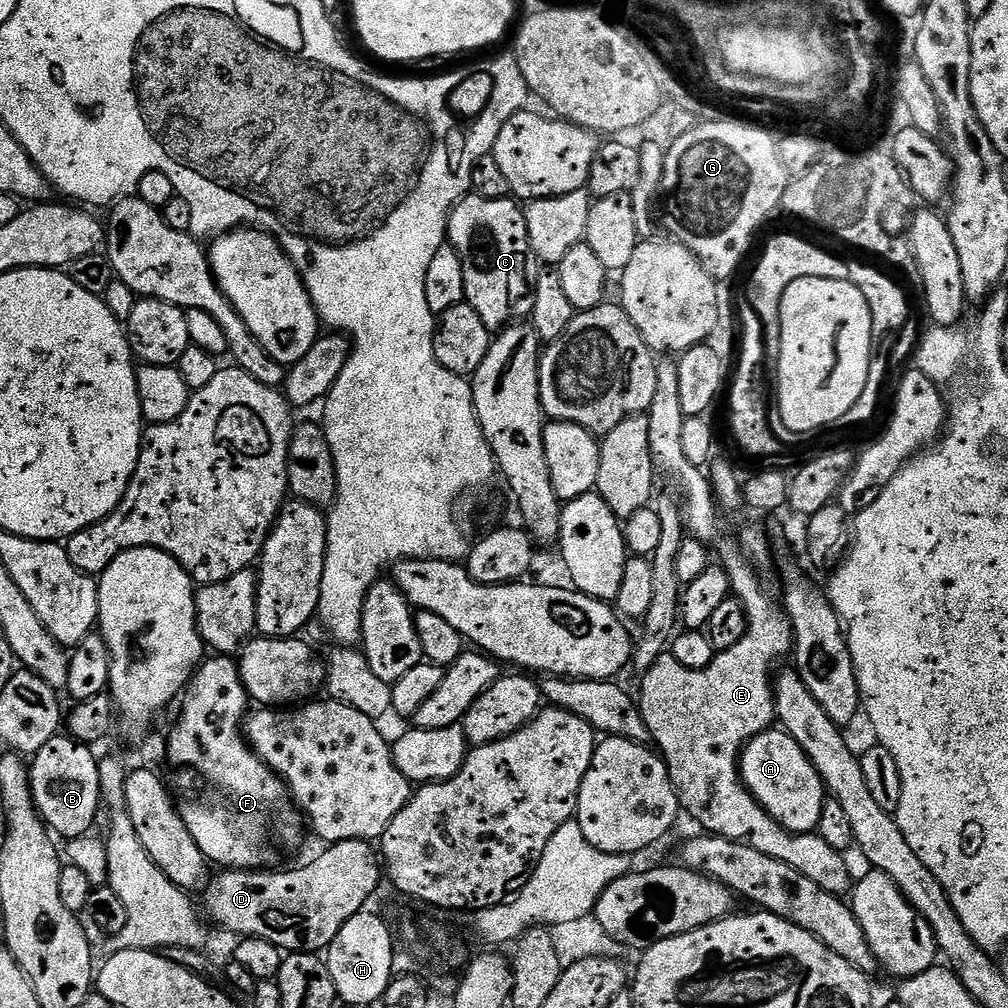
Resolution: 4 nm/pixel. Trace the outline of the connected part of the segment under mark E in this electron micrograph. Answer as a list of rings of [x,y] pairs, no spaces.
[[[735,539],[728,540],[720,548],[719,563],[726,570],[726,574],[730,578],[730,586],[732,587],[732,596],[740,601],[742,610],[746,610],[746,634],[742,634],[742,642],[734,642],[734,646],[730,646],[730,650],[722,650],[717,652],[714,659],[710,662],[710,666],[706,666],[702,670],[690,670],[686,666],[682,666],[682,662],[678,662],[671,656],[665,654],[658,658],[658,662],[654,662],[654,666],[650,666],[648,672],[643,673],[640,684],[640,696],[638,692],[638,703],[640,706],[640,713],[646,722],[646,726],[652,735],[651,743],[654,745],[655,751],[658,753],[664,765],[668,767],[668,776],[672,780],[672,785],[676,791],[676,797],[680,803],[681,809],[685,813],[689,812],[698,823],[701,824],[705,833],[721,836],[727,840],[733,840],[739,844],[750,846],[750,850],[758,850],[758,854],[766,854],[766,858],[778,858],[778,862],[786,862],[786,866],[794,866],[794,870],[798,870],[798,874],[806,874],[806,878],[810,878],[810,882],[818,882],[818,886],[822,886],[822,890],[826,890],[830,894],[844,898],[851,893],[854,887],[854,876],[848,873],[848,864],[844,861],[846,858],[844,852],[836,852],[830,846],[826,846],[826,842],[818,834],[812,836],[795,836],[785,825],[779,824],[778,821],[768,813],[766,809],[752,796],[744,786],[743,780],[740,778],[740,754],[745,744],[748,744],[758,734],[769,731],[773,727],[776,720],[776,694],[774,691],[774,673],[777,671],[776,663],[783,658],[784,655],[791,653],[794,648],[794,641],[792,638],[792,624],[788,621],[788,613],[784,611],[781,601],[776,600],[768,593],[766,585],[760,581],[760,576],[756,573],[757,565],[746,555],[743,547]]]

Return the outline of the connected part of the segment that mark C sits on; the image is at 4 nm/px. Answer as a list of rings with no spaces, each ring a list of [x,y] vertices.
[[[475,194],[465,196],[453,206],[448,216],[446,240],[462,258],[466,278],[464,299],[478,314],[478,318],[482,318],[489,332],[499,333],[508,325],[527,321],[531,317],[534,310],[536,279],[540,276],[542,268],[530,246],[530,234],[526,230],[524,208],[515,199],[495,200]]]

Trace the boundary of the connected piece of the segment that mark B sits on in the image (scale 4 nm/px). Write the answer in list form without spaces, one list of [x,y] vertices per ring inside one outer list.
[[[58,734],[50,738],[50,742],[46,742],[46,746],[42,746],[42,750],[38,750],[30,760],[32,797],[36,809],[49,829],[57,837],[64,836],[65,841],[89,835],[96,815],[100,810],[102,812],[98,756],[92,751],[89,745],[67,734]]]

